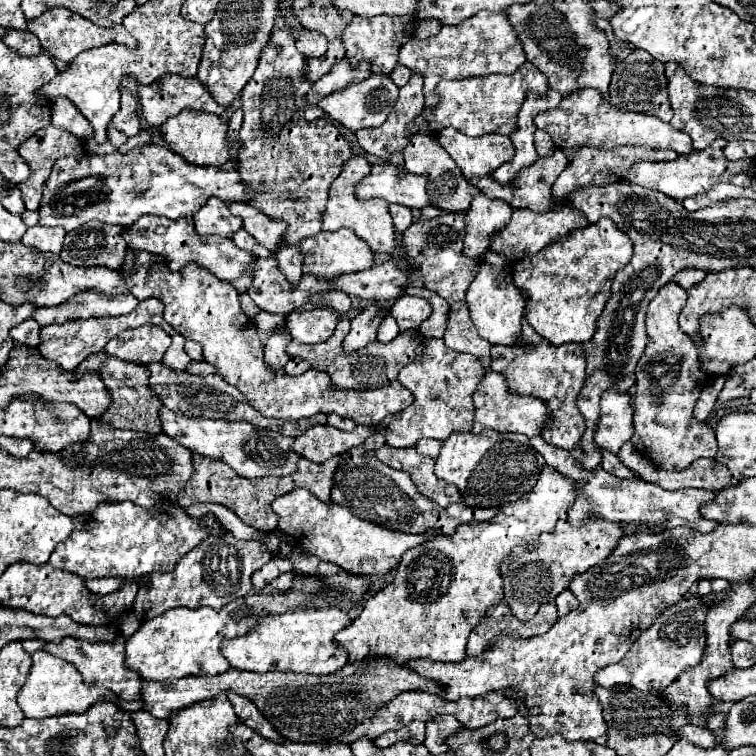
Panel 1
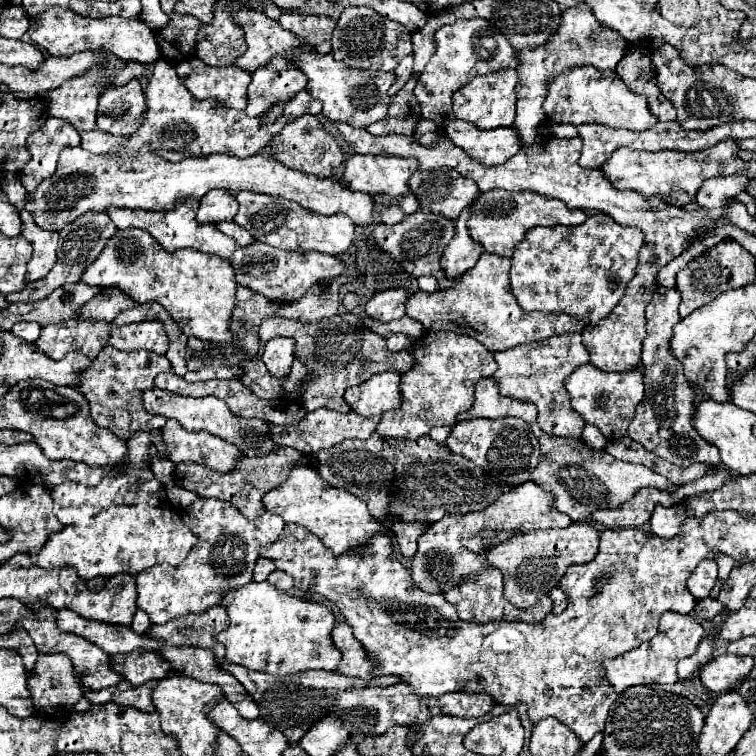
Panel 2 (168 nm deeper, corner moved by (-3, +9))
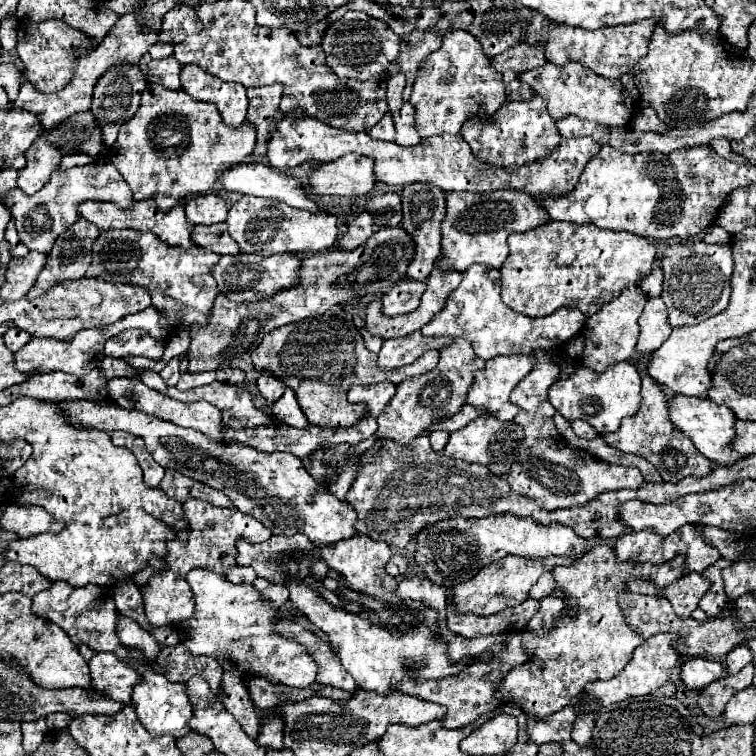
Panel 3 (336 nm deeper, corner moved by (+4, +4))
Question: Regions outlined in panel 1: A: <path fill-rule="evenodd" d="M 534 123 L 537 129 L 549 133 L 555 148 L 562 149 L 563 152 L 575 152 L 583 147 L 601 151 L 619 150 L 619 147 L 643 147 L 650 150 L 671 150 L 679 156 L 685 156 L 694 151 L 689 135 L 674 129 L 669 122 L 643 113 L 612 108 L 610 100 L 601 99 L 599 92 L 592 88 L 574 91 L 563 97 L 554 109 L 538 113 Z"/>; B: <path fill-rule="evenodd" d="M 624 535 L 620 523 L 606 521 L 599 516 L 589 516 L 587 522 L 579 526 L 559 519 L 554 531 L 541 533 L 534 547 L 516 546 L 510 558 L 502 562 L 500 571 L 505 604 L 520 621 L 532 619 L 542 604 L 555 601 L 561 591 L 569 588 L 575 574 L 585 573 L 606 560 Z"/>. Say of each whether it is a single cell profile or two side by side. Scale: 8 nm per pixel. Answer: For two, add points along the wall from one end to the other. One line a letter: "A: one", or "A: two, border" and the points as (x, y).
A: one
B: one

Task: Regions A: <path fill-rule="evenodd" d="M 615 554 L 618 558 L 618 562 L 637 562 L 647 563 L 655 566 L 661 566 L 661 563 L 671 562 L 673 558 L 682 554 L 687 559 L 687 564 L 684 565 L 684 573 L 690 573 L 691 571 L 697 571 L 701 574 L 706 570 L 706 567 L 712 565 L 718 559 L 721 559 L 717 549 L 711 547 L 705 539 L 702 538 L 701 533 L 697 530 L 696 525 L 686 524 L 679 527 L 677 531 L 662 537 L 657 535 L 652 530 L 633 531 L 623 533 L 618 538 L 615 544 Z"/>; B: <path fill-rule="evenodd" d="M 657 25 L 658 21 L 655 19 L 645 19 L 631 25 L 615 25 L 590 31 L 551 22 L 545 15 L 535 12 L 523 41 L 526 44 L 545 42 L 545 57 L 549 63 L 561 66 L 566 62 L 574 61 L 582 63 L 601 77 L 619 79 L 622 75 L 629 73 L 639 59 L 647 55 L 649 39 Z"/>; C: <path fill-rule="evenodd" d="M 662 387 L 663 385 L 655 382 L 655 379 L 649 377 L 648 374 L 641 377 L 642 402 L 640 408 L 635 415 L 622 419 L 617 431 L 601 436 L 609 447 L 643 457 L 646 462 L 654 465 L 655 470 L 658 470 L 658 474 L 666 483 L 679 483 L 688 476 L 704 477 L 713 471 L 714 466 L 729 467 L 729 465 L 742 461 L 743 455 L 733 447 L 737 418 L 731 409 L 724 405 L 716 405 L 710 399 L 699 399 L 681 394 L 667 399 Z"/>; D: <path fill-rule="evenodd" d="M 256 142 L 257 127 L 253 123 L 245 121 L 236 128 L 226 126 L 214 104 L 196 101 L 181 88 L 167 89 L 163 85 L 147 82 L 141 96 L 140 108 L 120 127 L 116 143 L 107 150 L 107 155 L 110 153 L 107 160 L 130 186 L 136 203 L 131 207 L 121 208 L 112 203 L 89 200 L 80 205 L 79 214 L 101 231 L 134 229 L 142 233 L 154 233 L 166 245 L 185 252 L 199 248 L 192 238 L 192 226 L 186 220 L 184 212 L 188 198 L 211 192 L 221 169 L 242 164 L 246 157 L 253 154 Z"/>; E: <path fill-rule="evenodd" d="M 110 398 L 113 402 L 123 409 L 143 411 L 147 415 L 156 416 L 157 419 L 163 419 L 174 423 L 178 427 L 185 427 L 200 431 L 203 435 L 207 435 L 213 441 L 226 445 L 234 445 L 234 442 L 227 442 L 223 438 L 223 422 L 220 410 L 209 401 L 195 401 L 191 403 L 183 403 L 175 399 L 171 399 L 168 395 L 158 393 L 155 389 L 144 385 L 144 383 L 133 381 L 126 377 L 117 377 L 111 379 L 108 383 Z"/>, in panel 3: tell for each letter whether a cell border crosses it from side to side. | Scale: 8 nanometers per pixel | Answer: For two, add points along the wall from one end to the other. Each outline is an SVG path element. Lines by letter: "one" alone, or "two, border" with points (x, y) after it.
A: one
B: one
C: two, border (669, 399), (669, 420), (714, 465)
D: two, border (187, 199), (181, 197), (167, 210), (159, 209), (151, 198), (136, 200)
E: one

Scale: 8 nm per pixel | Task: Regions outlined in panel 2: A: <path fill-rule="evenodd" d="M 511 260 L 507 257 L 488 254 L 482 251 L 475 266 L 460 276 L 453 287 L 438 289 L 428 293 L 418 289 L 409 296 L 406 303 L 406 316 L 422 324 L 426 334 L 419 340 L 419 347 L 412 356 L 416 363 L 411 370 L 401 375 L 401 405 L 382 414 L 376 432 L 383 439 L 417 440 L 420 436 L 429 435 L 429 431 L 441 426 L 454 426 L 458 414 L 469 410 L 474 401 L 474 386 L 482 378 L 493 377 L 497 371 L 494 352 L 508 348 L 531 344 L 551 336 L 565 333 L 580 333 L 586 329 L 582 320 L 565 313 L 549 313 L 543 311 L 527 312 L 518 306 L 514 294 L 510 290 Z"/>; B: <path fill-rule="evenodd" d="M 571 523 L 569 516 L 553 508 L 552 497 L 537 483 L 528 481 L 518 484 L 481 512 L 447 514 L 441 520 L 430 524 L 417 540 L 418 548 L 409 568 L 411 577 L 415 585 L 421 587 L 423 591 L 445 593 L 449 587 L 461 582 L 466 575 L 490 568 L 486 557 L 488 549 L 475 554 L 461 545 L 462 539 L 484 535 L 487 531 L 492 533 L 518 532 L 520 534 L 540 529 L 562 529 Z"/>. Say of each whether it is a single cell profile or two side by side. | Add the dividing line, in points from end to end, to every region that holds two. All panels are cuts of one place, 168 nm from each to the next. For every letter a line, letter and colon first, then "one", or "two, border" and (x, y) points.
A: two, border (426, 331), (449, 330), (466, 333), (475, 337), (493, 353)
B: one

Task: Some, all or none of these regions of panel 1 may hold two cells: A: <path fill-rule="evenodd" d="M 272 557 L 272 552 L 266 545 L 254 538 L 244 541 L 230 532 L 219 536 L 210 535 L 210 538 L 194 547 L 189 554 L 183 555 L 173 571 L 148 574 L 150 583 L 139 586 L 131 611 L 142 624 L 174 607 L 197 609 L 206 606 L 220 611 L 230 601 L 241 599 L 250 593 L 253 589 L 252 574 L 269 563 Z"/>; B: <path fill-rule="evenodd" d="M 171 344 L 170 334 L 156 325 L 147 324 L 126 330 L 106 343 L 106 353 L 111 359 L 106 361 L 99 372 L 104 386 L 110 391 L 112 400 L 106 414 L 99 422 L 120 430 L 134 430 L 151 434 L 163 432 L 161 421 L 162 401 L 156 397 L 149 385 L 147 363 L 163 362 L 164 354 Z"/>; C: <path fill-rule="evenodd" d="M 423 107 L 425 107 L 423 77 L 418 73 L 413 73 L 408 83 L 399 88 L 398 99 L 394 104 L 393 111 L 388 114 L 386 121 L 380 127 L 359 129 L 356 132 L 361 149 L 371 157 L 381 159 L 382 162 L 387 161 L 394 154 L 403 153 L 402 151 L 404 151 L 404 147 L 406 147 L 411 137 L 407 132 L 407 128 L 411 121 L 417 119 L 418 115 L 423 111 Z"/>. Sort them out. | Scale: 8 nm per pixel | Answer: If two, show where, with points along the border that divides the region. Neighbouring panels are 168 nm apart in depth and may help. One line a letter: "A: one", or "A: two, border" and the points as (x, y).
A: one
B: two, border (111, 357), (115, 356), (121, 360), (136, 362), (146, 366)
C: one

